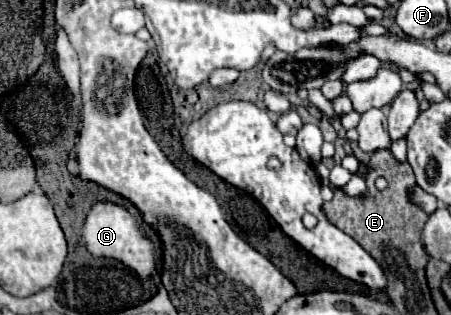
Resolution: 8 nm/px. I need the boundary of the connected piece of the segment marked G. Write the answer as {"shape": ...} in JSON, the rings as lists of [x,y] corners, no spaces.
{"shape":[[[100,201],[96,203],[82,227],[82,237],[86,241],[86,249],[94,255],[94,257],[106,257],[106,259],[118,259],[122,265],[126,265],[128,269],[132,269],[138,277],[148,279],[156,273],[156,251],[154,251],[154,243],[150,237],[146,237],[138,225],[136,219],[122,207],[122,205],[114,205],[108,201]]]}

